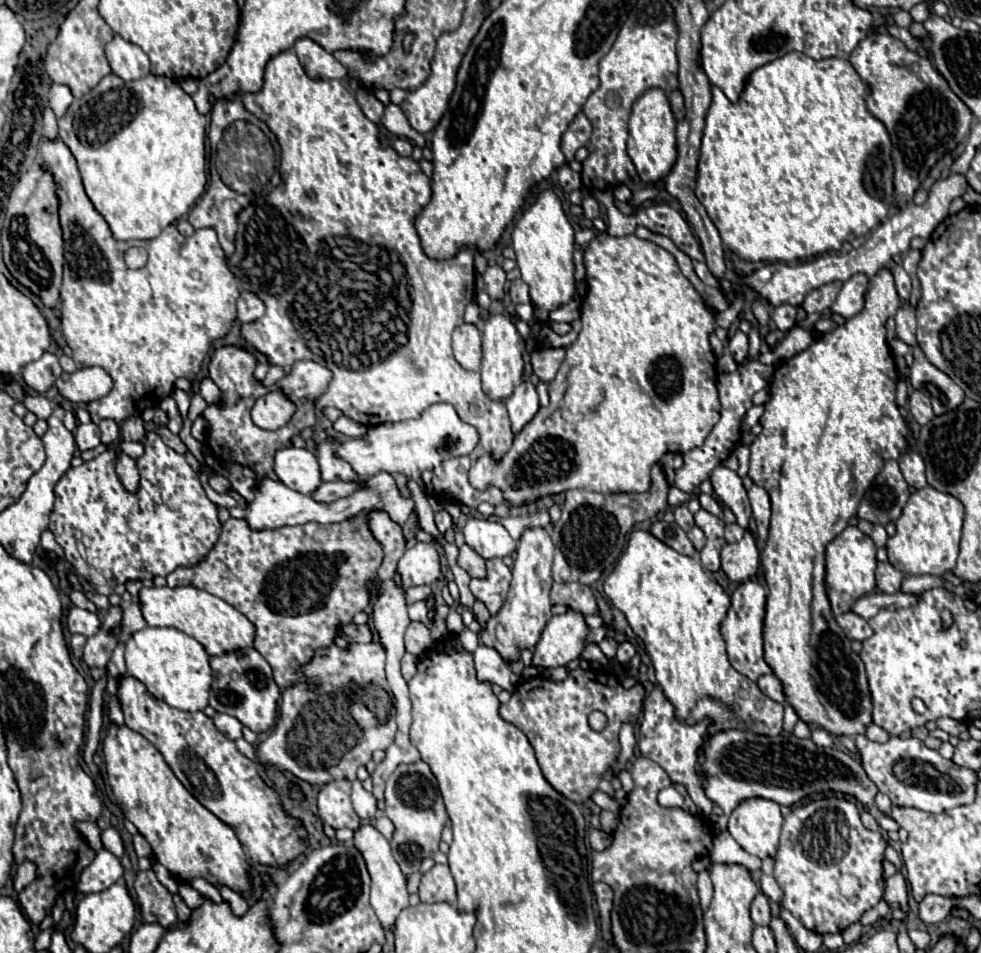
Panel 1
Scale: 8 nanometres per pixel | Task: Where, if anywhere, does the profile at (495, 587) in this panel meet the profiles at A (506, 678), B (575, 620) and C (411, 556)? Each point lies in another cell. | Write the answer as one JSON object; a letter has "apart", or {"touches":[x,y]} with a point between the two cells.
{"A":"apart","B":"apart","C":"apart"}

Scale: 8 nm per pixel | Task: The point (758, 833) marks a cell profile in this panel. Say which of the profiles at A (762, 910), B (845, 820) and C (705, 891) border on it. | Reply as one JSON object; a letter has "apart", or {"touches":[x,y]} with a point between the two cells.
{"A":"apart","B":{"touches":[779,835]},"C":"apart"}

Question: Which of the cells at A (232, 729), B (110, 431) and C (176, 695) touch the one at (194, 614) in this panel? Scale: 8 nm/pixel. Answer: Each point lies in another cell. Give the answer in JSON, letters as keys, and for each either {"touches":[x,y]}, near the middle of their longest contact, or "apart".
{"A":"apart","B":"apart","C":{"touches":[185,634]}}

